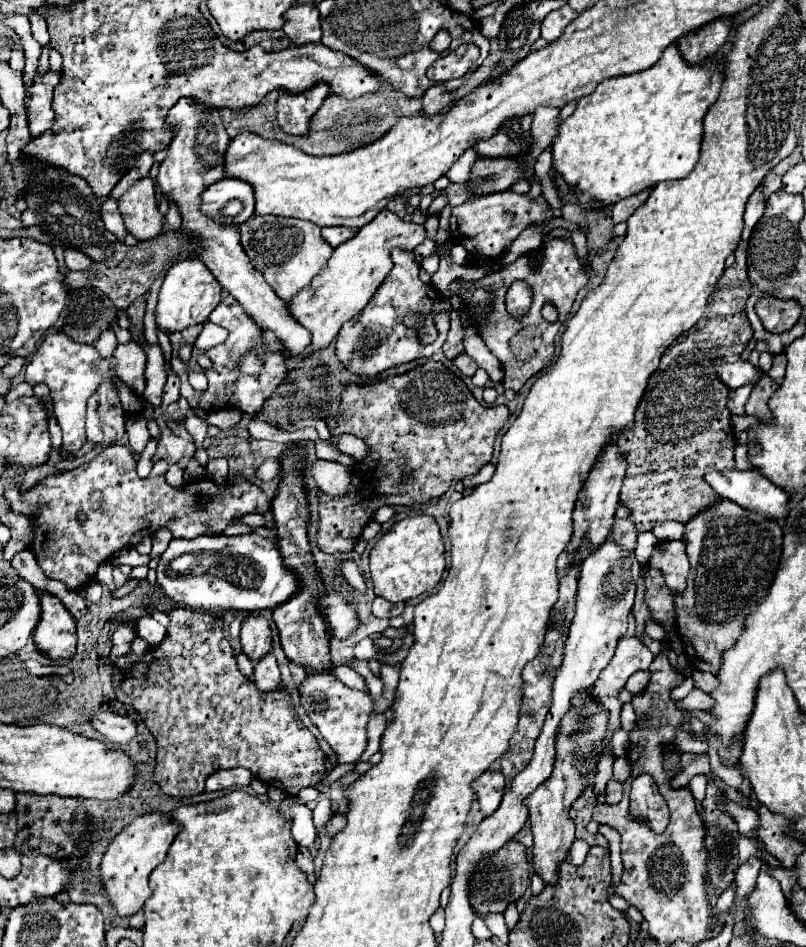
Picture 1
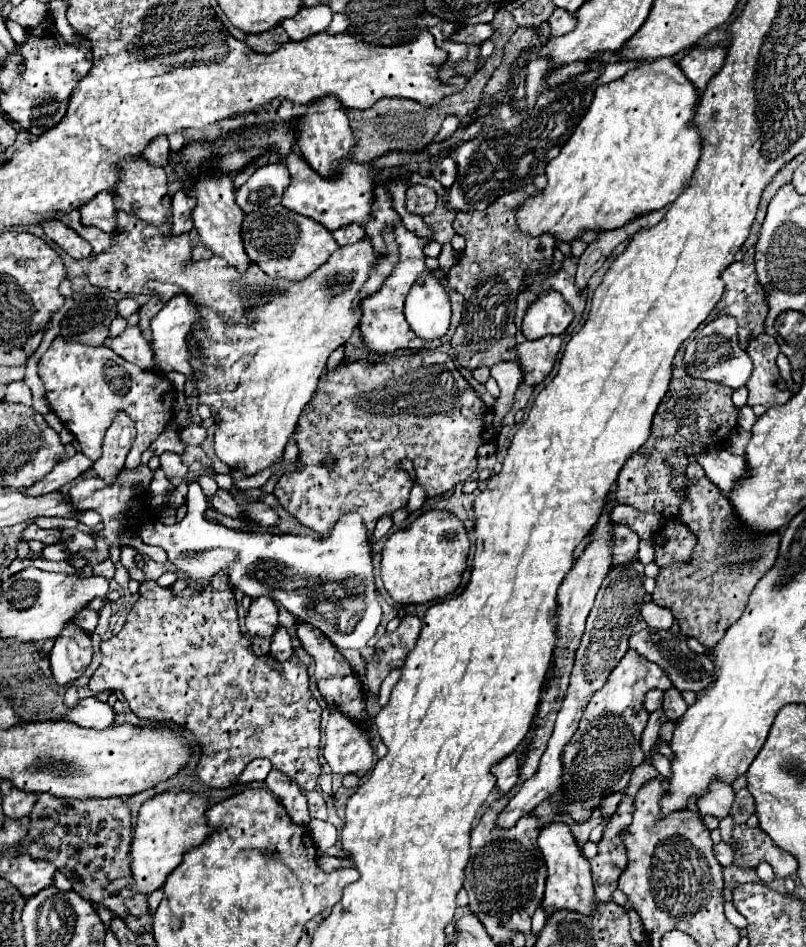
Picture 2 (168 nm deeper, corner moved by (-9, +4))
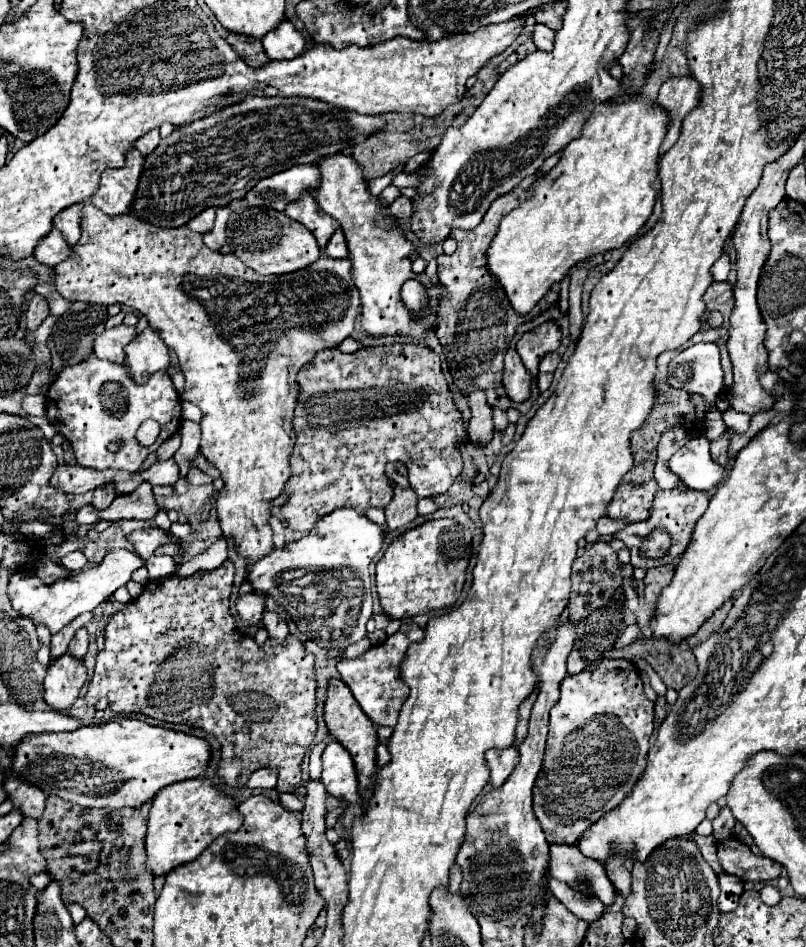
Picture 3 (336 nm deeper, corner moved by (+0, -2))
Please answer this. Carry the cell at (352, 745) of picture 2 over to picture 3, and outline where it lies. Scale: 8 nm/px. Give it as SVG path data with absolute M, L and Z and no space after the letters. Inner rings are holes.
M332 736L328 738L328 744L322 754L322 784L334 798L344 798L350 804L354 804L358 800L358 776L356 776L354 760L346 752L346 748L340 742L336 742Z

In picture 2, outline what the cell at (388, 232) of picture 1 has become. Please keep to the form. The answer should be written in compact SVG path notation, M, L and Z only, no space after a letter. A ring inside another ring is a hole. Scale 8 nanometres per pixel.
M117 212L113 246L99 256L93 254L93 260L87 268L87 280L93 286L121 294L157 296L163 304L167 304L173 296L183 294L197 306L199 318L193 322L187 334L187 348L189 352L193 348L199 350L195 356L191 354L189 360L197 380L199 402L211 408L213 420L217 424L215 454L231 470L239 470L245 476L255 476L281 460L285 446L297 428L299 414L317 388L317 380L325 370L329 354L349 340L351 332L359 326L361 320L361 300L377 292L397 264L397 244L393 240L393 232L383 232L389 252L375 264L375 268L373 260L377 256L371 242L363 238L363 242L333 252L333 256L313 274L309 274L309 278L289 282L281 278L269 278L255 264L249 266L251 270L245 270L245 274L241 274L235 266L229 266L223 258L217 256L193 262L193 246L189 234L171 236L169 230L171 212L167 214L165 226L149 226L147 222L137 220L133 214Z

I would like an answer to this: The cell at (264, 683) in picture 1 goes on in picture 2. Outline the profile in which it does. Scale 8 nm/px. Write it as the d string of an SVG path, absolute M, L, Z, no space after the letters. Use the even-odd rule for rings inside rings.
M283 626L277 628L277 632L273 634L271 640L273 640L273 642L271 642L271 656L273 656L273 658L277 658L279 662L285 662L285 660L289 660L289 658L293 656L291 634L289 634Z

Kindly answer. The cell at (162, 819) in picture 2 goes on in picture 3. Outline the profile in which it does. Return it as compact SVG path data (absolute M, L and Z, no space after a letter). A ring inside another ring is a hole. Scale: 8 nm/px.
M192 778L192 780L182 780L172 786L162 788L150 802L150 814L148 814L148 830L146 830L146 868L154 872L154 876L162 876L170 872L176 866L188 864L196 860L218 836L226 832L236 832L240 828L242 816L236 812L236 804L232 802L230 796L220 794L210 780L204 778Z

